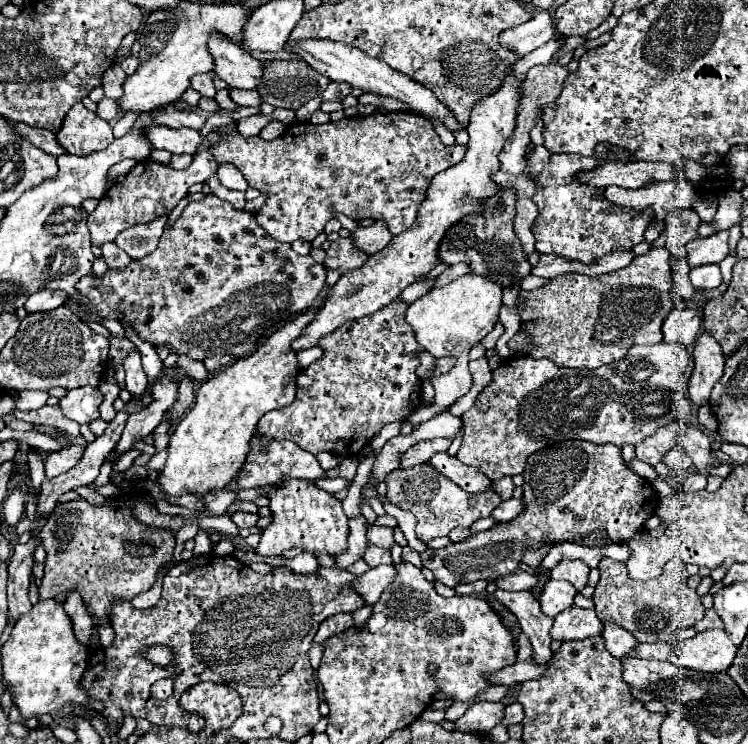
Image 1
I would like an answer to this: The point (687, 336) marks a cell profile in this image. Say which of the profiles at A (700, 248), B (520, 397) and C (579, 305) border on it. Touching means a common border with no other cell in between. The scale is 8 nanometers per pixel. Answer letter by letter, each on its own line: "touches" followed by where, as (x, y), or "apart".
A: apart
B: touches (672, 342)
C: touches (663, 321)

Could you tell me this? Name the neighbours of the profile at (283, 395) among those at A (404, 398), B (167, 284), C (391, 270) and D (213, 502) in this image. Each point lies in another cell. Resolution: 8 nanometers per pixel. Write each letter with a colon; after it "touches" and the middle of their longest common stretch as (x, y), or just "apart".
A: touches (283, 406)
B: touches (252, 351)
C: touches (305, 327)
D: touches (215, 490)

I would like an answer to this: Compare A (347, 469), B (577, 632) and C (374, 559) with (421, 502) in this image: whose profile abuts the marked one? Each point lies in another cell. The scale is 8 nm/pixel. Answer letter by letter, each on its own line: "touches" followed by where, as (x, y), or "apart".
A: apart
B: apart
C: apart

